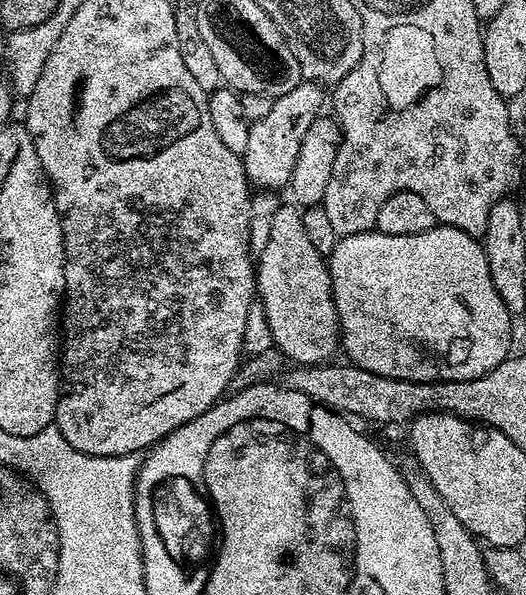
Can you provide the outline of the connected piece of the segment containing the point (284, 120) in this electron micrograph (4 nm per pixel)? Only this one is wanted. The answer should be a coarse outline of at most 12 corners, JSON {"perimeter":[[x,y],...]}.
{"perimeter":[[300,80],[251,122],[241,156],[263,191],[290,186],[324,86]]}

